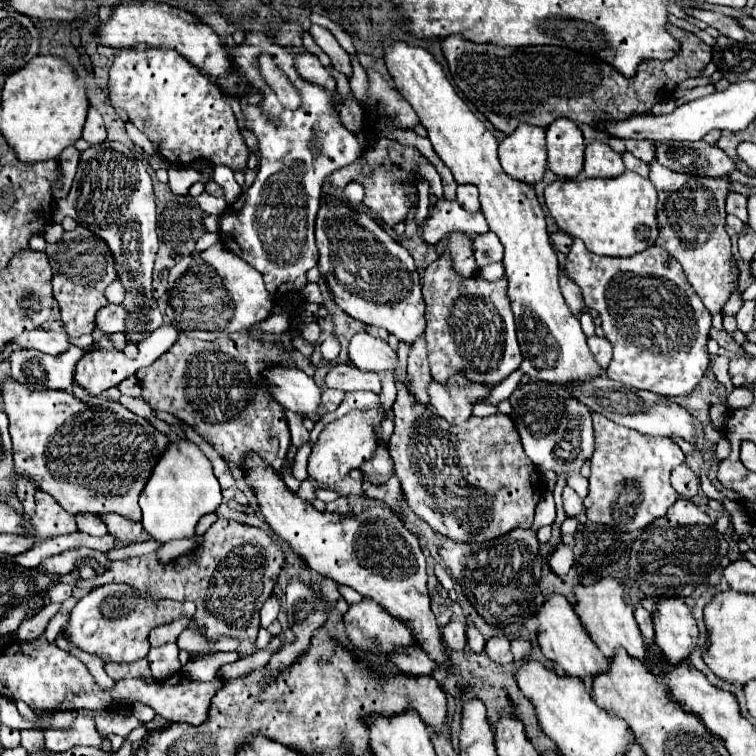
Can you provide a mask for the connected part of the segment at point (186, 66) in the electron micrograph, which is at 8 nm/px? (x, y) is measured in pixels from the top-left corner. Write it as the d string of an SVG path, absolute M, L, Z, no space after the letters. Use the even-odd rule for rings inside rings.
M149 49L141 53L119 53L113 67L109 69L109 97L115 109L125 109L129 113L129 121L141 129L151 143L159 145L159 155L163 155L169 163L185 165L201 159L213 165L225 165L233 171L247 169L249 149L239 133L231 105L221 97L219 87L215 87L211 79L201 75L197 67L193 67L177 51Z

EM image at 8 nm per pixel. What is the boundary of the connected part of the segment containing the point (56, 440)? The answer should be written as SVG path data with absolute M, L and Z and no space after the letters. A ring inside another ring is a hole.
M11 377L1 383L1 393L3 411L9 417L15 471L19 471L21 477L31 479L37 489L53 495L53 499L71 515L83 511L95 515L119 513L127 519L141 521L137 497L169 443L163 433L149 425L147 419L127 411L121 403L113 403L109 399L101 403L101 397L93 397L91 403L83 403L67 391L29 391Z

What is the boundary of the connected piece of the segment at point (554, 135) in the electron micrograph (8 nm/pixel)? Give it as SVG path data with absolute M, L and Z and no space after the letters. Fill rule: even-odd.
M557 119L547 129L549 147L549 169L559 175L573 179L583 169L583 133L571 119Z

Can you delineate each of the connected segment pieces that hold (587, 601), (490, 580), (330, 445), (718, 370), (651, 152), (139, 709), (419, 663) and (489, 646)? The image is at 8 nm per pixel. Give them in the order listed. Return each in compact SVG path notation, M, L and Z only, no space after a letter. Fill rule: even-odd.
M601 579L589 587L577 585L575 599L577 599L575 613L603 655L611 657L617 647L623 647L635 659L639 659L639 661L647 659L647 645L645 645L643 635L635 623L631 599L627 595L625 585L619 579Z
M515 529L487 543L455 543L451 539L441 539L439 549L445 567L451 571L453 579L459 581L467 599L489 625L513 633L515 629L523 627L523 621L533 617L537 607L545 601L539 589L539 541L537 535L529 529Z
M369 409L369 411L351 411L343 419L335 419L329 423L317 441L313 443L311 455L309 455L309 477L315 479L321 487L333 487L339 483L351 469L359 469L367 459L373 457L373 451L377 447L375 427L383 419L383 409Z
M718 356L713 362L712 370L716 379L726 387L726 392L730 393L734 386L728 375L729 360L725 356Z
M627 139L625 145L627 145L627 151L633 153L637 159L641 159L641 161L645 161L645 163L655 161L655 143L651 143L651 141Z
M135 703L135 707L133 707L133 715L135 715L139 721L149 723L149 721L153 721L155 711L151 711L151 707L145 707L145 705L141 705L141 703Z
M417 645L407 647L407 651L395 651L395 655L389 655L389 659L399 667L399 671L411 675L431 675L433 667L437 667L437 663L431 661L427 653Z
M489 637L485 643L485 653L489 655L489 659L501 663L501 665L509 665L513 663L513 653L509 647L509 639L507 637Z

